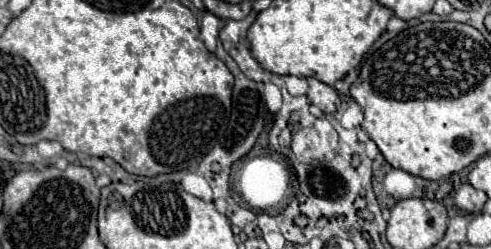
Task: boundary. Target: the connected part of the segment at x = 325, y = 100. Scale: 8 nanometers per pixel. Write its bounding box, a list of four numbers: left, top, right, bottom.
[307,78,341,114]

